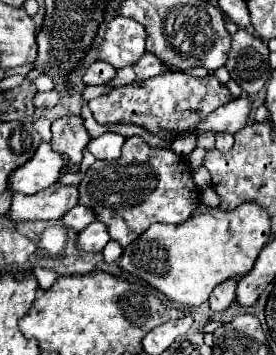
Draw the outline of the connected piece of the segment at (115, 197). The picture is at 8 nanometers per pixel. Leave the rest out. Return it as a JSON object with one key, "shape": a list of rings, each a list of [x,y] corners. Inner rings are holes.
{"shape":[[[129,137],[123,145],[123,155],[115,161],[95,161],[87,173],[85,179],[79,185],[79,203],[85,207],[91,207],[97,213],[97,219],[107,223],[109,235],[113,241],[127,247],[131,241],[135,241],[151,223],[181,223],[189,219],[197,207],[199,201],[199,189],[195,187],[195,181],[191,179],[191,169],[173,151],[167,149],[153,149],[149,147],[141,137]]]}

